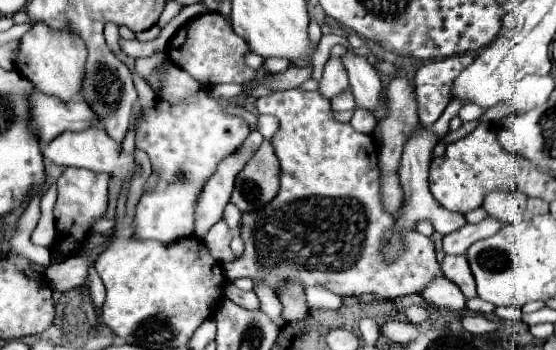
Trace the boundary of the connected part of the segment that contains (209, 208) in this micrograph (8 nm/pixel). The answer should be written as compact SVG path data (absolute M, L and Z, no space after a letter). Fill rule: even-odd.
M252 131L246 137L246 141L240 145L240 151L224 157L218 163L216 173L200 189L200 195L196 201L196 211L194 211L196 219L194 219L192 237L204 239L204 235L210 231L210 227L222 219L224 205L230 201L230 195L232 195L236 173L240 171L240 167L244 167L244 161L250 159L252 151L256 151L256 147L260 147L262 141L264 141L264 137L258 131Z

